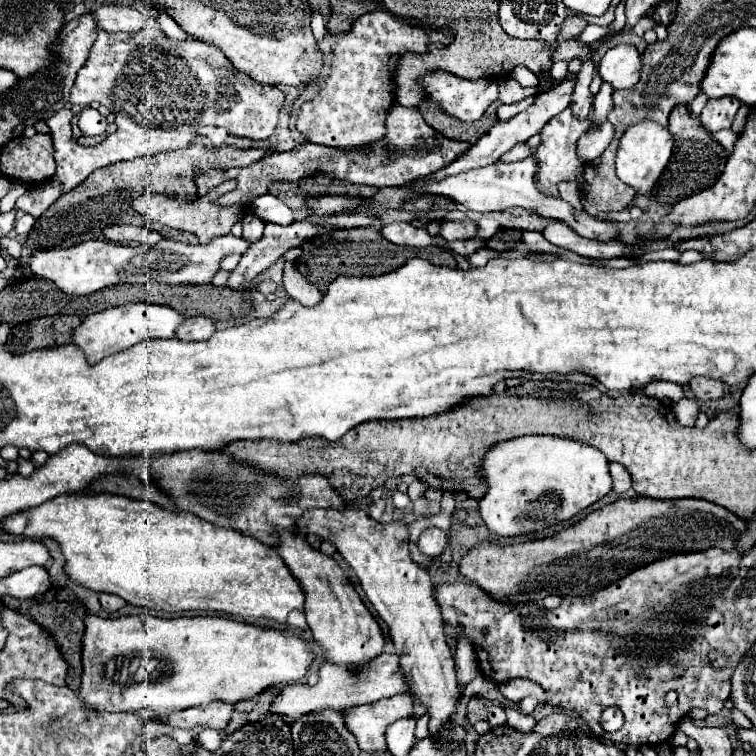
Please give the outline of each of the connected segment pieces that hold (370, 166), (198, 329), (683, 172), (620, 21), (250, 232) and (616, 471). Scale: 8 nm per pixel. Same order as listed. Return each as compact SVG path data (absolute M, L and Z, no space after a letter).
M394 105L388 113L386 119L386 129L388 135L382 139L382 143L374 143L368 145L364 149L352 149L352 151L342 151L342 149L330 149L324 145L314 145L314 143L304 143L298 145L292 151L286 153L272 153L272 155L264 155L264 159L242 167L242 169L228 169L228 171L218 171L218 175L202 175L196 177L196 187L198 187L198 195L206 193L206 183L208 181L228 181L234 179L238 185L232 193L224 195L220 201L222 203L236 203L240 201L244 207L248 207L252 203L254 197L264 195L268 185L274 181L298 181L304 175L314 175L314 173L326 173L350 183L360 183L360 185L374 185L374 187L402 187L408 185L420 177L428 177L436 171L440 171L442 167L450 165L456 157L460 157L462 153L466 153L470 149L468 143L462 141L452 141L440 133L436 133L434 129L430 129L424 121L424 117L420 115L420 111L416 107L406 109L402 105Z
M208 317L186 319L180 329L176 329L176 339L180 341L206 341L216 331L214 321Z
M678 105L672 109L668 129L674 133L674 151L668 169L660 179L660 185L656 187L656 197L660 197L660 201L666 203L676 203L692 193L700 193L712 187L718 181L726 165L726 149L720 143L716 143L704 127L696 125L686 105Z
M620 3L620 5L616 7L616 17L614 17L612 25L610 25L610 35L612 35L612 33L620 33L620 31L624 29L624 25L626 25L626 15L624 15L624 3Z
M254 213L246 215L246 217L244 217L244 221L242 221L242 225L244 225L242 239L246 239L248 243L254 243L254 241L258 241L258 239L262 237L262 231L264 231L264 221L262 221L260 217L256 217Z
M610 463L610 475L614 481L614 493L624 493L632 487L632 477L620 463Z

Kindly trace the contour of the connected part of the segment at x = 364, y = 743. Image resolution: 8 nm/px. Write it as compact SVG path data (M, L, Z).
M404 693L390 699L380 699L372 705L350 707L348 711L344 711L344 723L356 737L362 751L384 753L386 727L398 719L412 717L412 713L412 697Z

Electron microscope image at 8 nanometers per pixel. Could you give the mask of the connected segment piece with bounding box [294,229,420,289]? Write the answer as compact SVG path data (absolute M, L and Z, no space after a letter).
M360 229L360 245L350 245L350 249L344 249L342 241L332 245L302 245L302 255L296 259L296 269L318 289L326 289L328 281L332 281L336 275L380 275L380 273L390 273L398 267L402 267L408 259L416 257L420 251L418 249L406 249L402 245L394 245L386 241L378 231L374 229Z

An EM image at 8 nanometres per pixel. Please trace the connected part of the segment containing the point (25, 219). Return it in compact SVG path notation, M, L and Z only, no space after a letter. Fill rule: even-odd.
M28 213L20 215L20 217L18 217L18 221L16 221L16 233L18 233L18 235L24 235L24 233L28 233L28 231L32 229L34 221L36 221L36 219L34 219L32 215L28 215Z

